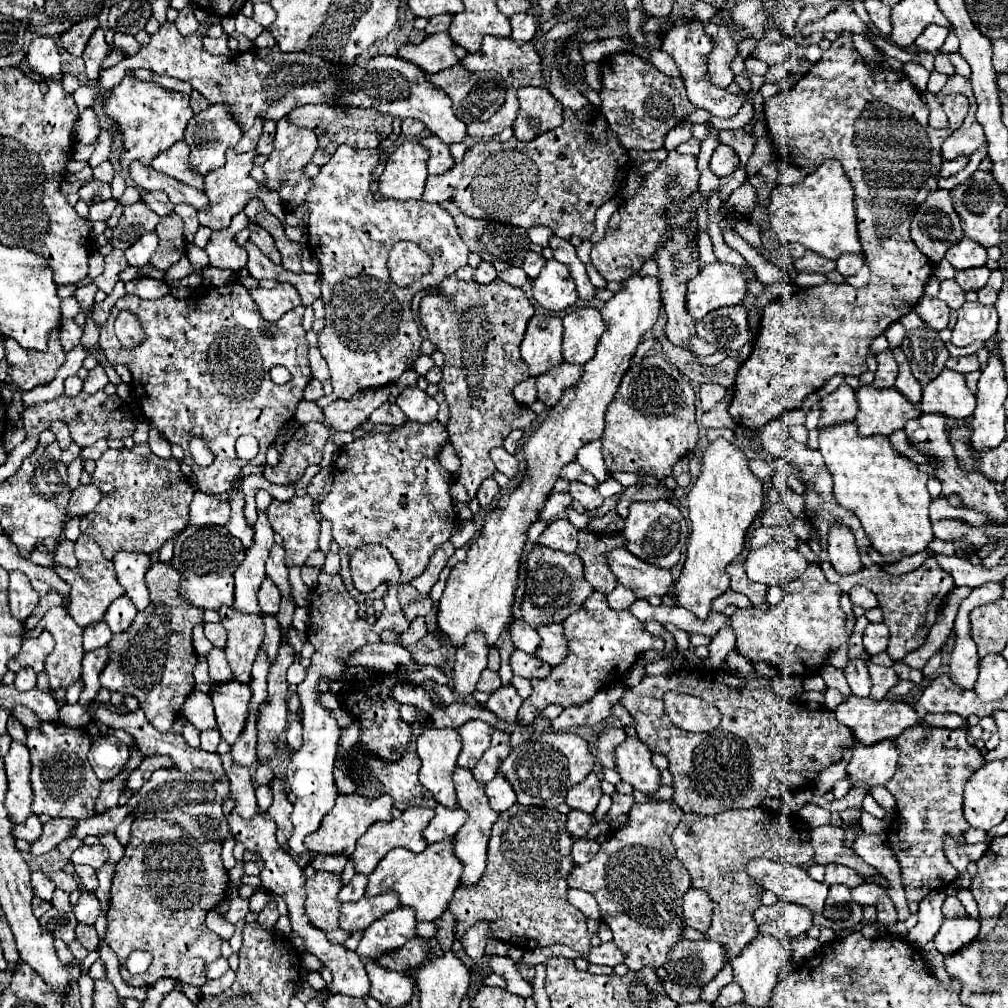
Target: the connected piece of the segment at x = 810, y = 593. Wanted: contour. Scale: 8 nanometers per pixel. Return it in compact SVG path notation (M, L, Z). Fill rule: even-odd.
M812 562L800 578L796 578L788 586L784 586L784 598L776 606L770 606L766 612L752 606L746 610L738 610L730 618L732 630L736 634L738 652L752 662L764 660L764 662L776 664L778 670L784 675L812 676L812 674L816 674L828 662L828 654L846 642L846 628L844 628L846 614L840 608L840 594L842 594L840 586L830 584L824 578L824 572L820 570L820 566Z

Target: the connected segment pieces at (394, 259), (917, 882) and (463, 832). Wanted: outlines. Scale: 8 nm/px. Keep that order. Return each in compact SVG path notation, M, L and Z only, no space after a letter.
M398 242L390 250L388 270L398 286L412 286L412 282L424 276L430 270L430 266L432 260L414 242Z
M910 726L904 730L898 738L898 768L892 776L892 780L886 784L888 792L896 798L898 814L888 830L888 844L896 854L896 860L902 870L902 884L906 890L908 902L920 902L928 892L938 890L942 886L948 886L956 878L956 868L950 866L950 860L944 852L944 838L954 838L956 842L964 844L964 834L970 828L964 818L964 786L970 782L970 778L986 764L986 758L980 754L980 750L966 740L966 730L950 730L950 728L934 728L934 726Z
M456 768L454 770L454 786L456 786L456 796L458 796L458 804L468 812L468 820L466 824L458 830L456 834L456 844L454 844L454 852L458 854L458 858L462 858L464 862L464 874L462 874L462 884L476 884L478 878L482 876L484 868L486 868L486 846L488 846L488 838L492 834L492 822L496 822L496 818L500 816L496 810L492 810L488 798L486 798L486 784L476 780L470 768Z

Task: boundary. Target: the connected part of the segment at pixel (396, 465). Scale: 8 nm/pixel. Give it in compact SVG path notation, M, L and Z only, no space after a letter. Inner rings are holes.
M406 420L388 434L366 430L364 436L340 448L334 464L334 484L320 502L320 512L332 522L332 536L340 544L340 576L356 602L382 598L388 590L388 582L368 594L356 590L348 562L360 546L382 544L388 548L402 572L402 582L410 582L426 570L434 550L450 540L456 522L450 496L454 474L438 460L446 442L450 442L450 436L442 422L418 424Z

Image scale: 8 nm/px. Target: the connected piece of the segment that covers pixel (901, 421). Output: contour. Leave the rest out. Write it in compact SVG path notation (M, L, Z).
M860 386L856 390L856 398L860 402L860 410L856 414L858 432L862 436L872 434L892 434L894 430L904 428L904 424L912 418L920 418L920 410L916 404L908 402L908 398L896 388L874 388Z

